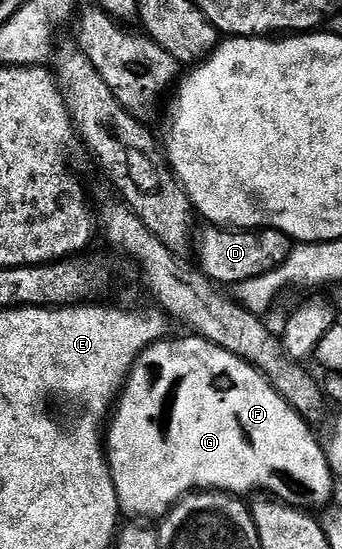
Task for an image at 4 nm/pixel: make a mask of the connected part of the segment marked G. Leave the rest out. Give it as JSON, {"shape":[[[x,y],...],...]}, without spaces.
{"shape":[[[188,336],[182,341],[159,341],[138,357],[116,398],[111,413],[113,422],[107,425],[107,456],[117,488],[117,504],[122,514],[130,513],[133,519],[164,518],[182,497],[194,491],[249,495],[253,493],[249,485],[269,481],[269,477],[265,477],[265,465],[241,461],[241,457],[253,457],[253,449],[245,445],[245,433],[237,429],[233,413],[229,413],[233,401],[225,401],[225,397],[233,397],[233,393],[229,393],[233,377],[225,377],[225,365],[241,365],[244,358],[204,337]]]}

